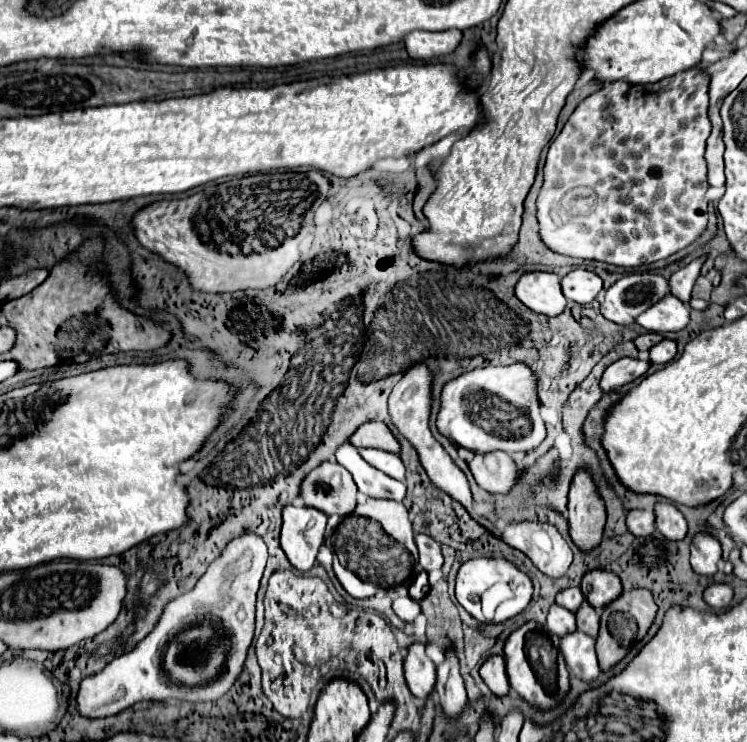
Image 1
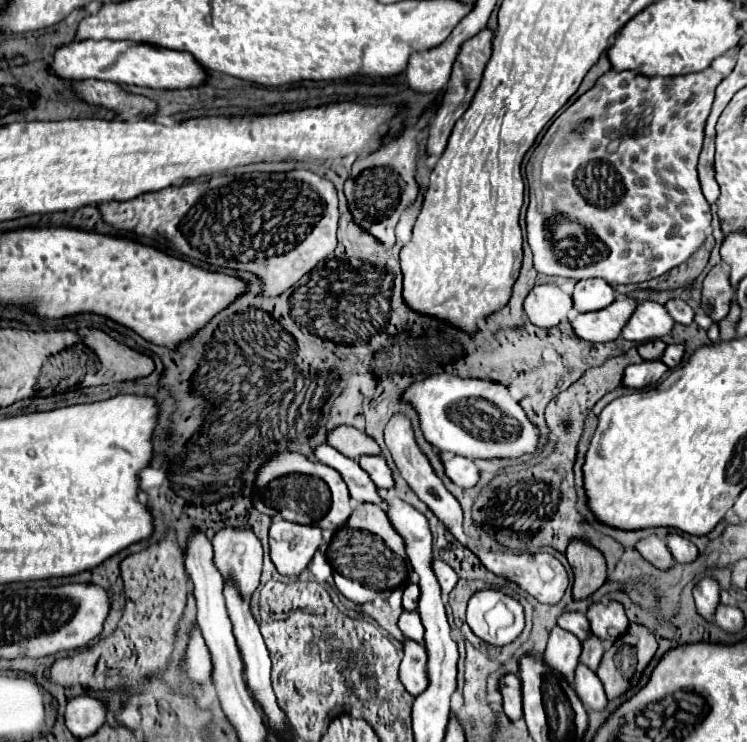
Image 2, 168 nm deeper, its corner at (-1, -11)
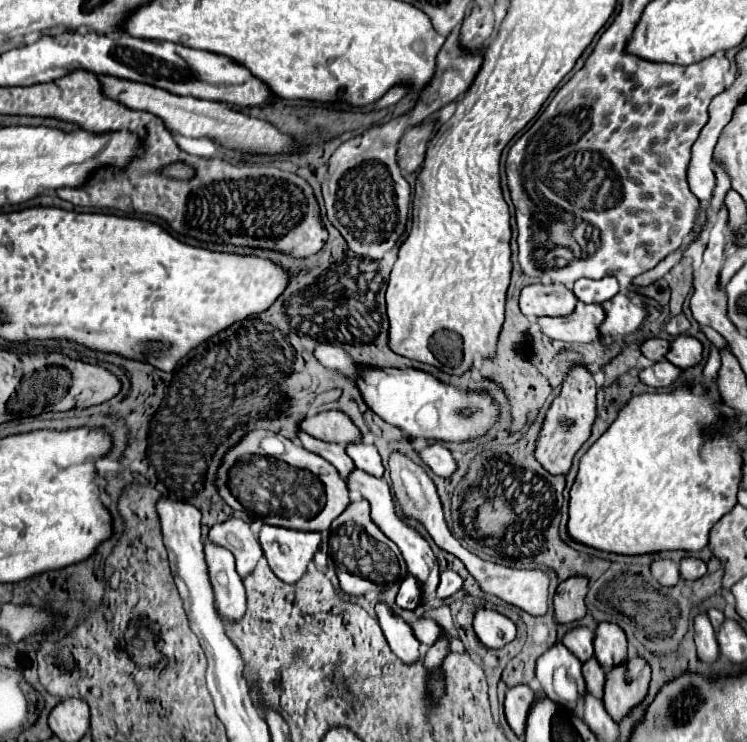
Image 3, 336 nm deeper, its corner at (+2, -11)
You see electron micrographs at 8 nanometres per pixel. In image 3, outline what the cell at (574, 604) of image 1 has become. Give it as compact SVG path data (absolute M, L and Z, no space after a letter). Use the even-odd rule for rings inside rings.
M576 627L564 635L562 643L564 643L564 647L568 647L568 651L572 651L584 663L584 661L592 659L592 655L594 655L592 639L594 639L594 635L586 627Z

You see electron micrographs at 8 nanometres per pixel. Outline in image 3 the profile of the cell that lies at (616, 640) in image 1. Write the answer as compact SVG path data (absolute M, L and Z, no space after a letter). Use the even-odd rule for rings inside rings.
M630 651L628 663L614 667L606 675L604 685L604 707L608 715L620 723L636 705L640 705L648 693L650 667L644 659Z

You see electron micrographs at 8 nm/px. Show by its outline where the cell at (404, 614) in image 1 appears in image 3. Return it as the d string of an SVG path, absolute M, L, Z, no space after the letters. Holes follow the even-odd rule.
M420 619L420 621L414 625L414 635L416 635L416 639L418 639L420 643L432 647L432 645L444 635L444 631L442 631L442 627L440 627L438 623L434 623L432 619Z

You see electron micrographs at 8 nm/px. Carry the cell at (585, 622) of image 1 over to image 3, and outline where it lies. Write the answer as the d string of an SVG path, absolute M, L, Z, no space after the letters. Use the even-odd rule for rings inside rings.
M590 659L588 663L582 665L582 673L586 679L586 689L590 695L594 695L596 699L602 699L602 689L604 689L604 681L606 681L606 671L596 663L596 659Z

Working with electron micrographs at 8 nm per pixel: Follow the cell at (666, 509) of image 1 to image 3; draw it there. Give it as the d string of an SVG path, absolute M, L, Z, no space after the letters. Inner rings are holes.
M684 559L680 563L680 575L686 581L694 581L700 579L702 575L706 575L706 563L700 559Z

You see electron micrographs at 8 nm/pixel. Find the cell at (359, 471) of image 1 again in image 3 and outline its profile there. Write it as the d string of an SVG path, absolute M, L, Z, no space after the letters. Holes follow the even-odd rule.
M298 431L298 433L296 433L296 439L300 441L300 445L302 445L304 449L308 449L308 451L312 451L312 453L316 453L316 455L328 459L328 461L338 469L338 473L342 475L342 479L346 479L346 477L350 475L350 471L354 469L354 463L352 463L352 459L346 455L344 445L320 441L320 439L316 439L316 437L304 433L304 431Z

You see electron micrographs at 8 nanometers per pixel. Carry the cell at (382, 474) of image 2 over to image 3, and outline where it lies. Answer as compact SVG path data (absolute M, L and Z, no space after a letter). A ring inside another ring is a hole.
M358 441L358 443L350 443L346 447L346 451L348 451L348 455L352 457L352 461L354 461L354 465L358 469L362 469L362 471L366 471L370 475L382 477L384 467L382 467L382 459L380 459L380 455L378 455L374 445Z

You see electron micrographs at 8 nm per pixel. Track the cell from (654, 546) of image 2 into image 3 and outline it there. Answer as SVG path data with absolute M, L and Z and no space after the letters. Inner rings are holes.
M656 559L652 563L652 577L662 585L662 587L674 587L680 581L678 565L668 559Z

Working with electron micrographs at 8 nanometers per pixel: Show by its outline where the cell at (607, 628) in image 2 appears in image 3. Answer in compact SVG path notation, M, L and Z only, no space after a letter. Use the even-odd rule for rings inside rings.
M612 623L598 625L594 637L594 657L606 671L628 661L626 635L618 625Z

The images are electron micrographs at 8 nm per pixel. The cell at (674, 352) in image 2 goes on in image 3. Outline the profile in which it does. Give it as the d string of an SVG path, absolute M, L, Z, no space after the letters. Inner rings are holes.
M680 335L672 341L666 359L680 369L694 367L702 361L702 343L692 335Z

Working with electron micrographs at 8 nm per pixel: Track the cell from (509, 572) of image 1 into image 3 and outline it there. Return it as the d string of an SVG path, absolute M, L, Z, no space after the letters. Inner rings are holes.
M490 609L476 611L474 631L478 639L490 649L500 649L516 637L516 625L508 617Z

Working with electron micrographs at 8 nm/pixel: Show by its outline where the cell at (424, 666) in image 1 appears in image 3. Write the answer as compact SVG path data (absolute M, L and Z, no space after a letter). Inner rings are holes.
M386 603L376 605L376 617L390 649L406 663L416 661L420 657L420 641L414 637L412 627L400 615L396 615Z

